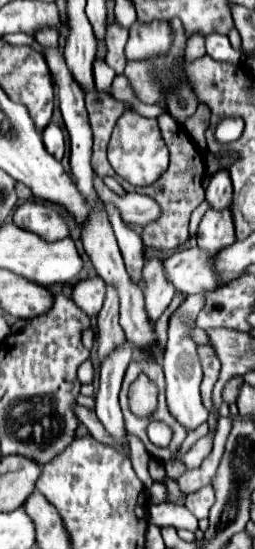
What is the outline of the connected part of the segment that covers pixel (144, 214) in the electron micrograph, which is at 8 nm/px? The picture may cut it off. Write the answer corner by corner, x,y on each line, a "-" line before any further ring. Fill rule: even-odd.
95,175
95,189
99,191
99,197
103,199
103,203
115,205
115,209
119,211
119,215
121,215
121,219
125,223
145,225
145,223
149,223
149,221
153,221
157,217
159,207
147,195
141,195
141,193
117,195
97,175

